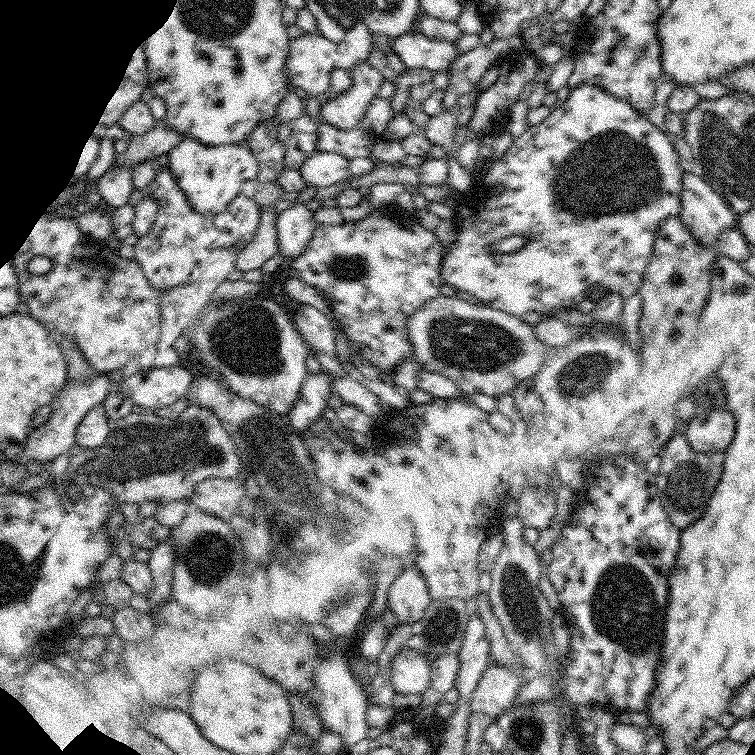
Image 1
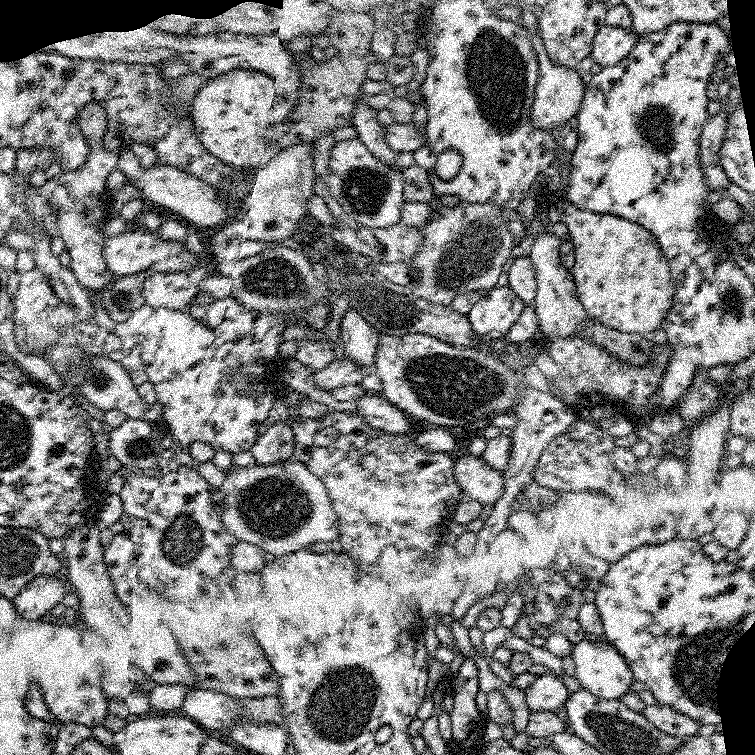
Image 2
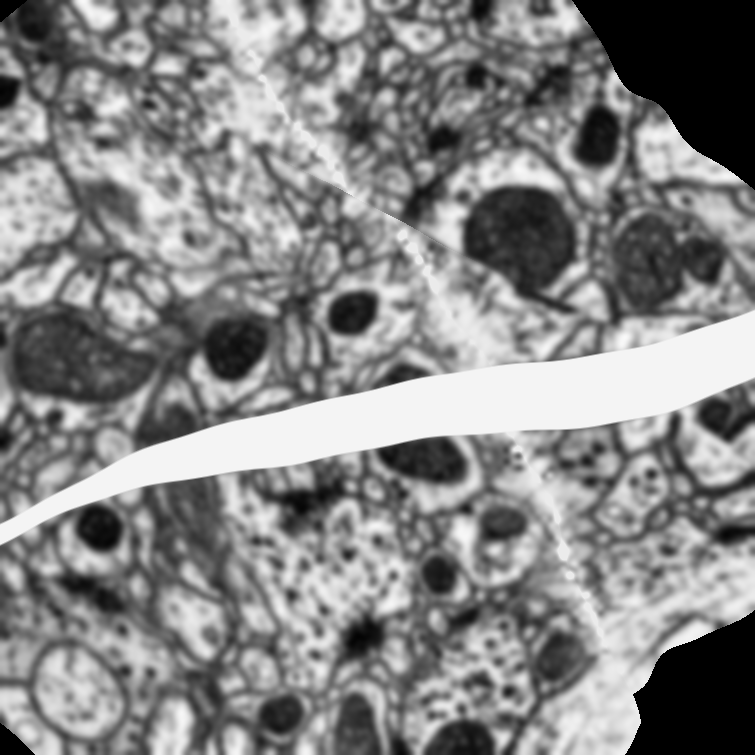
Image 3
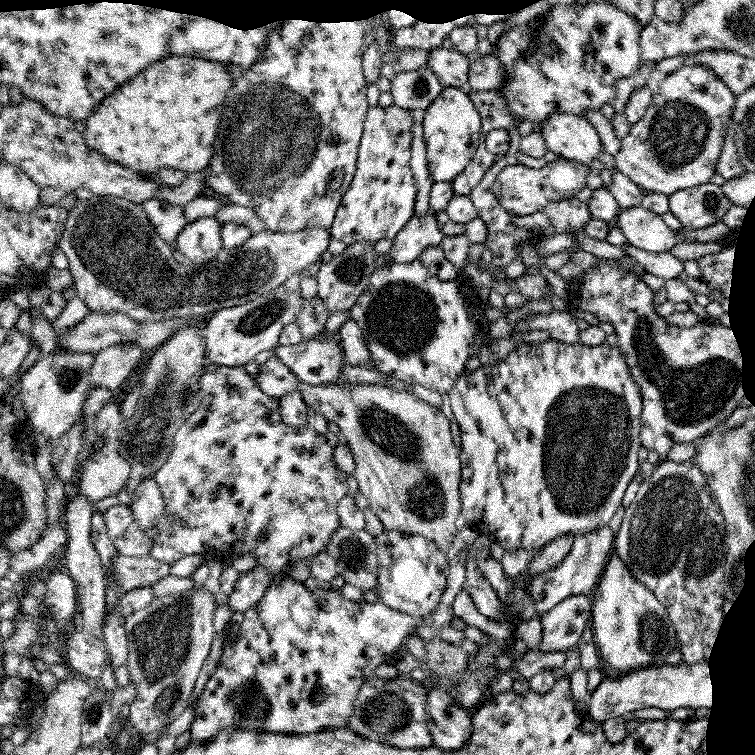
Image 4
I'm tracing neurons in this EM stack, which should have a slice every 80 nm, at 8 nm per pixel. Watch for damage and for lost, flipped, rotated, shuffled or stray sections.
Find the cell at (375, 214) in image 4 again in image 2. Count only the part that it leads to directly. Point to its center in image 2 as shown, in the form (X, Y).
(578, 461)

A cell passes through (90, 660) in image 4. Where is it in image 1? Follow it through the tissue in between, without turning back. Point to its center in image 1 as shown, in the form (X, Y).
(496, 690)

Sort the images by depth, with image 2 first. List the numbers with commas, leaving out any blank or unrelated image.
2, 1, 3, 4

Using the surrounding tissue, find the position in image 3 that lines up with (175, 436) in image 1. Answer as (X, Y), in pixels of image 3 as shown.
(108, 361)

